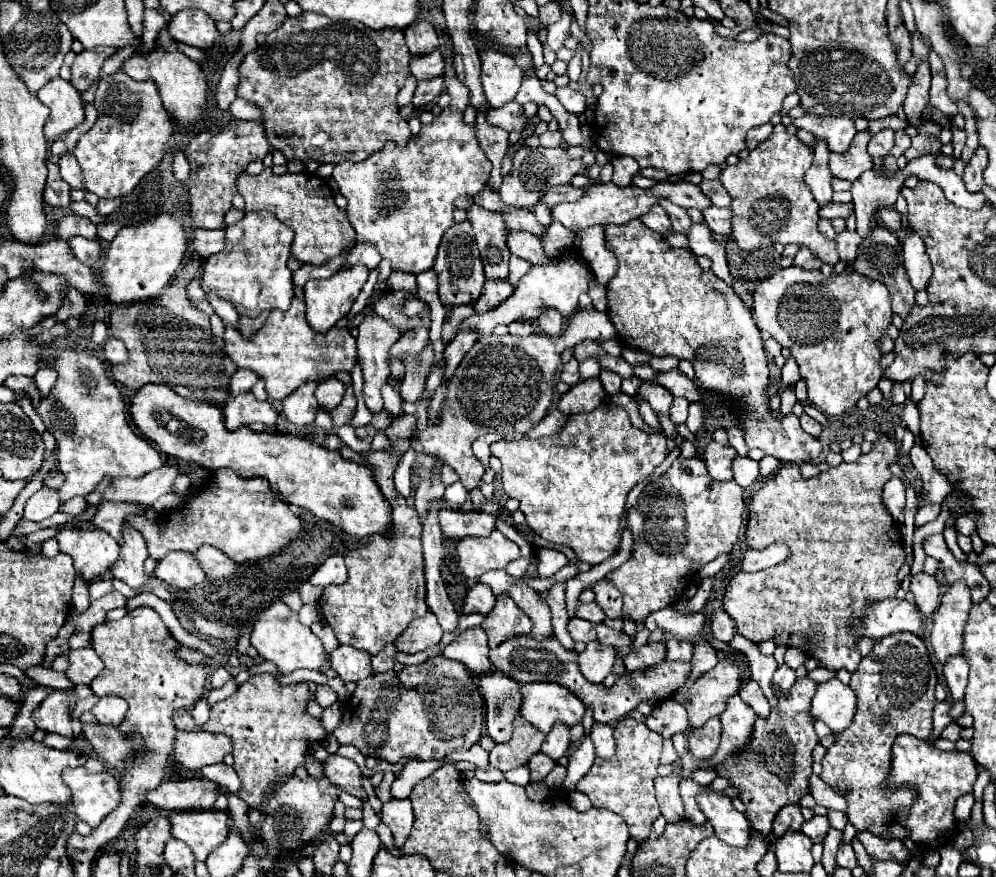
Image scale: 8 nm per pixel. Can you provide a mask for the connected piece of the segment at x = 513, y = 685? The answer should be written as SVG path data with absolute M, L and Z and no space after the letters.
M490 671L480 675L480 691L486 701L486 729L496 741L508 741L512 733L512 719L518 715L518 683L504 673Z

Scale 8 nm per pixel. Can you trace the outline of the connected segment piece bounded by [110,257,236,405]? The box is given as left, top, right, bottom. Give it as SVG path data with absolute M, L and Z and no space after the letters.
M194 257L190 259L176 275L172 285L168 285L162 293L162 297L156 297L146 303L138 305L120 305L110 313L110 331L112 337L124 341L126 349L130 351L128 363L112 365L112 377L114 381L126 385L128 389L140 389L146 383L164 383L170 389L174 389L182 397L190 397L192 401L208 401L222 405L228 397L228 379L236 371L234 363L230 359L224 359L222 355L222 339L214 339L210 333L210 317L204 311L198 311L190 305L186 297L186 285L196 277L198 269L202 267L202 259Z

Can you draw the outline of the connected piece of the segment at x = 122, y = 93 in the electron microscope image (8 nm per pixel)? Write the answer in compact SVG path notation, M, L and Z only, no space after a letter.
M118 71L108 77L102 75L94 97L94 107L98 109L98 121L88 133L84 133L78 139L78 145L74 149L74 155L84 175L84 189L96 193L98 197L108 197L108 199L128 195L140 183L140 179L154 167L158 167L160 161L164 159L168 141L174 137L174 125L170 121L168 111L162 105L156 83L152 79L134 81L124 71Z

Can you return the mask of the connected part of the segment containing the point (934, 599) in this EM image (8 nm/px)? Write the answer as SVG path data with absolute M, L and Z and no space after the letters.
M918 573L912 577L910 591L914 595L914 603L918 611L924 617L930 617L938 609L938 599L940 599L940 587L938 581L926 573Z

